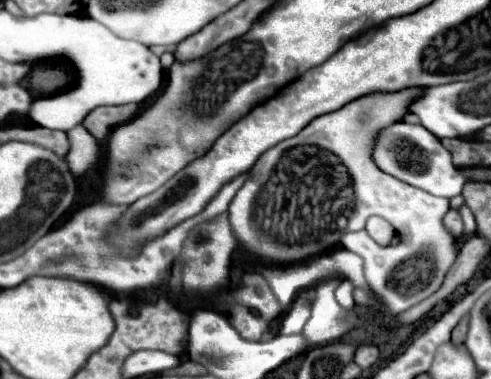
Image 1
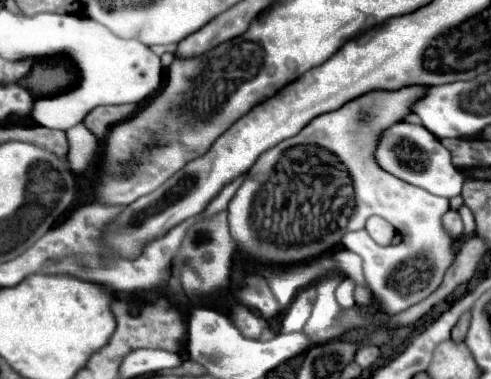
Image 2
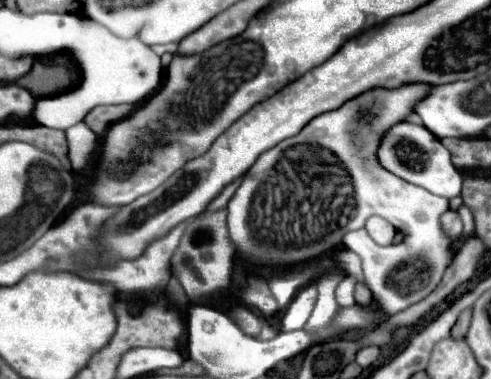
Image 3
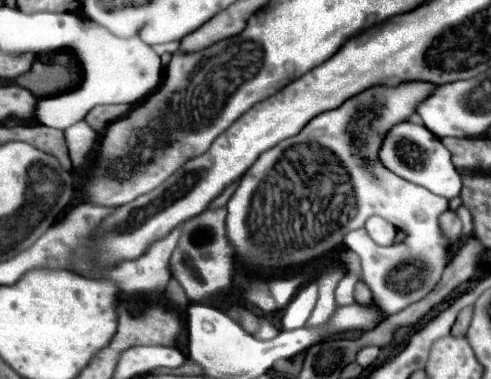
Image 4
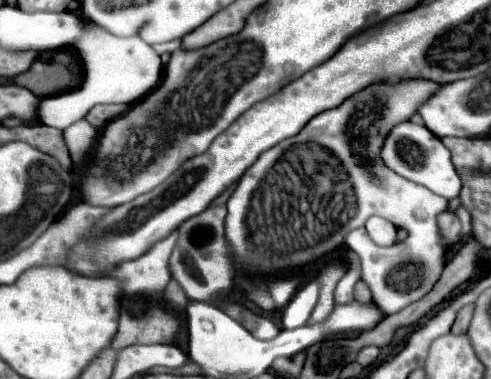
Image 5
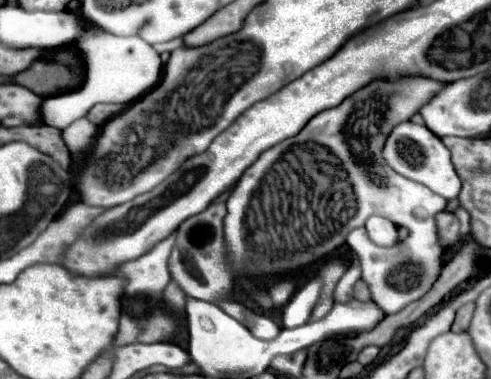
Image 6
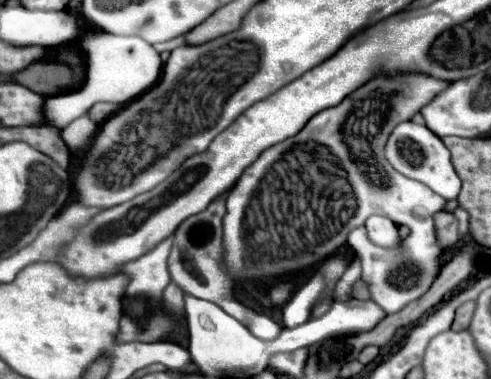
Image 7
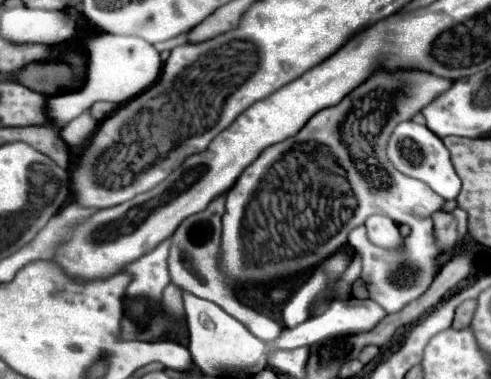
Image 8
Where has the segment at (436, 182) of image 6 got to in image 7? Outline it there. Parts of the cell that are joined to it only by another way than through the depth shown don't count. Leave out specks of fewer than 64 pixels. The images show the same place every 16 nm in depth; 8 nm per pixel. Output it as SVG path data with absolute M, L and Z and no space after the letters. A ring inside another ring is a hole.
M414 122L398 124L388 138L384 156L392 164L392 168L396 168L400 174L410 176L412 180L426 184L428 188L432 188L432 192L440 194L442 198L452 200L458 197L460 178L456 174L456 168L450 162L450 152L442 144L442 140L436 134L432 134L426 126L420 126L420 124L414 124Z

